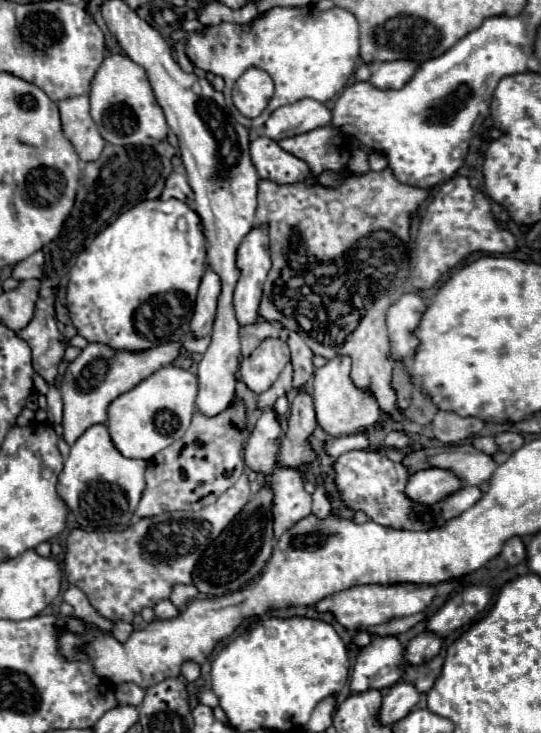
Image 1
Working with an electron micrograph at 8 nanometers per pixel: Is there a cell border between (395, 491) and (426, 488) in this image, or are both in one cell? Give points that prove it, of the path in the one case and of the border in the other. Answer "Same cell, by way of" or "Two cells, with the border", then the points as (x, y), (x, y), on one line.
Two cells, with the border (410, 476), (409, 482), (405, 487), (407, 497), (411, 501), (422, 503), (423, 505), (434, 505), (441, 502), (449, 495), (459, 491), (462, 486)

